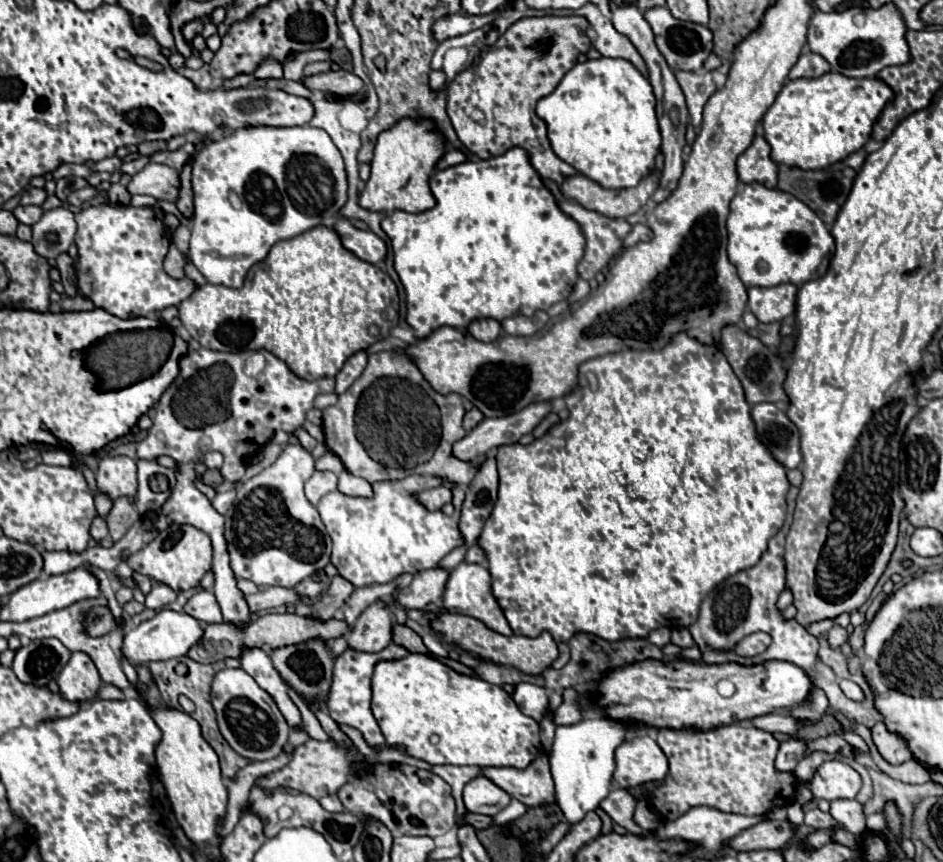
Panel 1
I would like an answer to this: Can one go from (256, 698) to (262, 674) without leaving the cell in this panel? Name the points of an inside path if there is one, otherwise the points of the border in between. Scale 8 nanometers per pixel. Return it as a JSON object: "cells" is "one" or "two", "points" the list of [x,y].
{"cells":"two","points":[[242,668],[264,691],[267,691],[267,694],[270,694],[276,709],[282,712],[283,718],[286,720],[287,726],[291,727],[291,730]]}

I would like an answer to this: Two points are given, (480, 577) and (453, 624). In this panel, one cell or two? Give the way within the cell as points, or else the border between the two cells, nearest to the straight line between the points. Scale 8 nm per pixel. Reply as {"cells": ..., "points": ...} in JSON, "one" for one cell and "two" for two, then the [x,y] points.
{"cells":"two","points":[[449,612],[469,615],[471,618],[479,619],[491,630],[497,631],[502,635],[512,636],[515,634]]}

